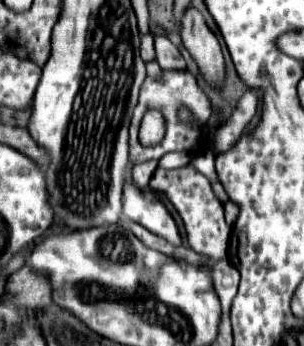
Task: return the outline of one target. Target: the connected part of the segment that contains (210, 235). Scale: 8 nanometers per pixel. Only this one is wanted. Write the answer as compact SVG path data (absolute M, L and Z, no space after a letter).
M186 165L180 169L170 169L170 171L158 167L150 181L150 187L154 191L166 193L170 203L176 207L176 211L180 213L180 217L186 225L188 243L196 253L202 253L202 255L210 257L212 261L220 261L226 257L232 227L228 227L224 221L224 205L214 195L210 181L198 169L194 169L192 165Z

